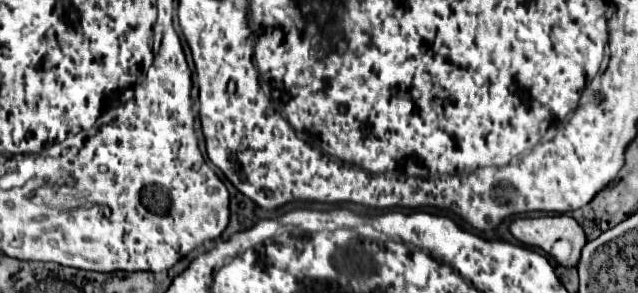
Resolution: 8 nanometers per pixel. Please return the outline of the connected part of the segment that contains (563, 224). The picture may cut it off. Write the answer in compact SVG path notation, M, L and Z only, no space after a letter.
M567 214L559 216L541 216L541 218L517 218L511 222L511 234L525 246L541 248L549 254L553 242L565 238L573 244L571 266L579 264L581 250L587 244L583 228L575 222L575 218Z

